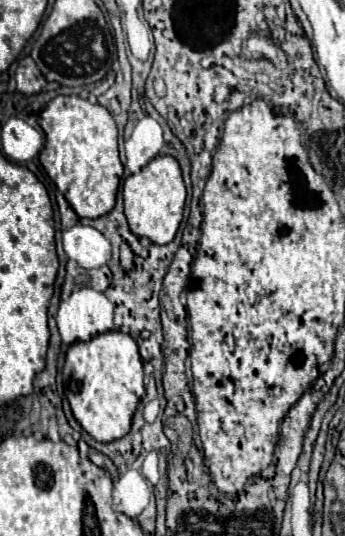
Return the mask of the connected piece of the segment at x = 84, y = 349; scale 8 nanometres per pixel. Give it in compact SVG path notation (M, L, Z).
M106 331L90 341L72 343L66 351L62 377L76 421L96 441L114 441L130 431L132 413L144 395L144 365L138 343L128 333Z

